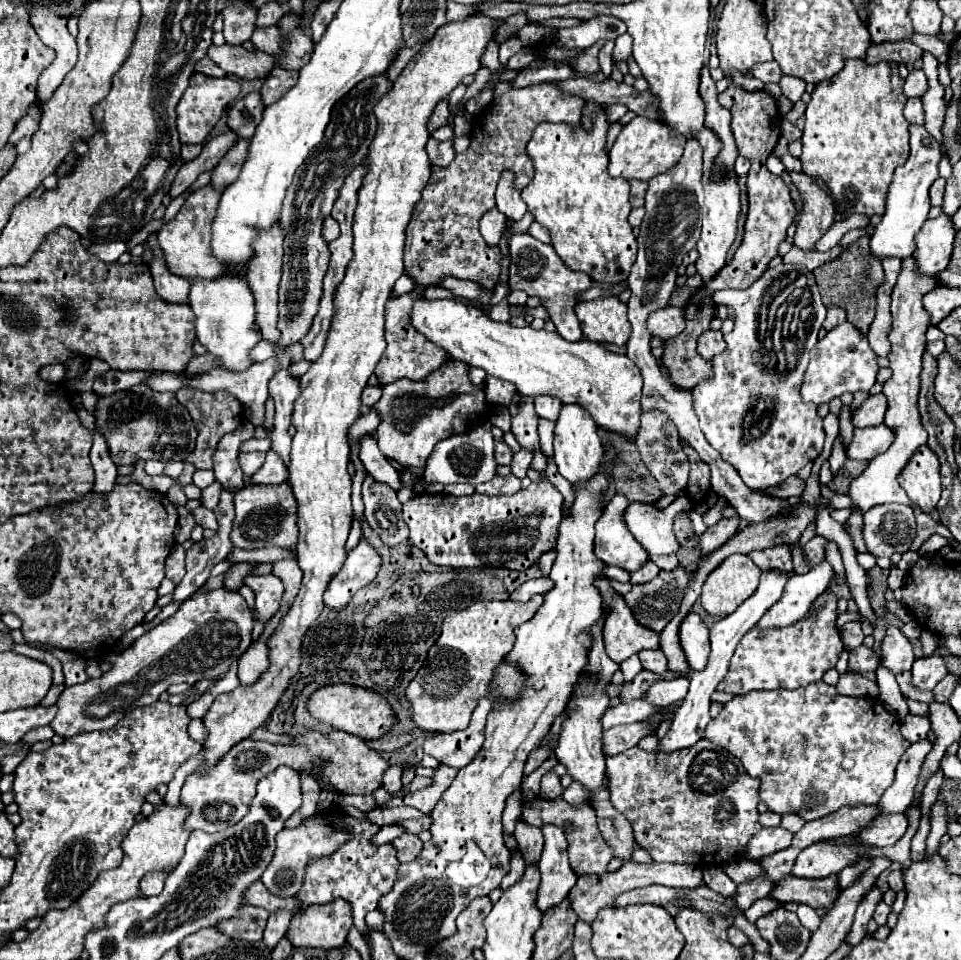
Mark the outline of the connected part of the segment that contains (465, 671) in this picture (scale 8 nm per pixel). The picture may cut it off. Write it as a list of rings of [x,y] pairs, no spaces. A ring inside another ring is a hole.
[[[540,594],[528,602],[474,602],[466,610],[450,614],[442,624],[442,634],[428,652],[424,666],[406,688],[414,722],[430,732],[454,732],[466,728],[478,700],[490,692],[494,668],[514,646],[514,628],[528,622],[542,602],[544,598]]]

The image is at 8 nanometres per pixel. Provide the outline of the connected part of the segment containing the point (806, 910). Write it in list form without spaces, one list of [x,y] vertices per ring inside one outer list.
[[[800,904],[798,910],[796,910],[796,914],[798,914],[800,922],[802,922],[810,932],[814,932],[814,930],[820,926],[820,916],[816,914],[814,908],[810,908],[810,906],[806,906],[806,904]]]

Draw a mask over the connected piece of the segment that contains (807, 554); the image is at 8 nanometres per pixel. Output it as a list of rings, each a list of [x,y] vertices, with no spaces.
[[[814,536],[814,538],[810,538],[804,546],[800,546],[800,550],[802,550],[802,560],[800,560],[800,562],[796,560],[796,564],[794,564],[794,574],[806,574],[806,570],[812,570],[812,566],[814,566],[816,562],[822,562],[826,542],[828,542],[828,540],[822,538],[822,536]]]

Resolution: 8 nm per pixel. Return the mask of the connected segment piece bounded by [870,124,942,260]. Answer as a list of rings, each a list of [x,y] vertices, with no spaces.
[[[912,124],[908,130],[910,130],[910,158],[904,166],[900,166],[894,172],[892,184],[888,188],[886,212],[870,238],[870,250],[880,260],[886,256],[898,256],[898,258],[910,256],[914,252],[914,234],[926,222],[928,210],[930,210],[928,188],[938,178],[938,162],[942,158],[940,144],[922,126]]]

